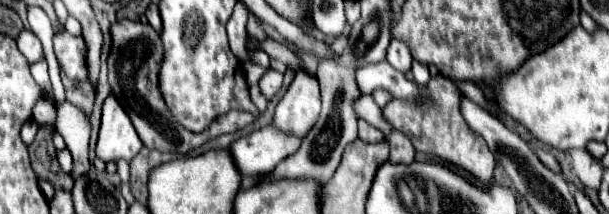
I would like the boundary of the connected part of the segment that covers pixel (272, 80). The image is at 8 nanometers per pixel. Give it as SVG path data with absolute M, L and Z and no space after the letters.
M267 69L267 73L261 77L259 81L259 87L261 87L261 93L271 101L271 97L281 89L283 85L283 75L275 69Z

